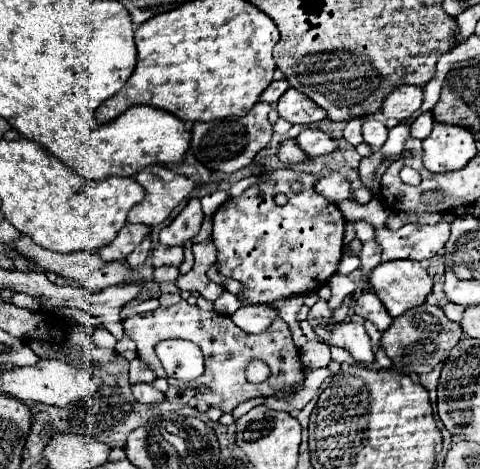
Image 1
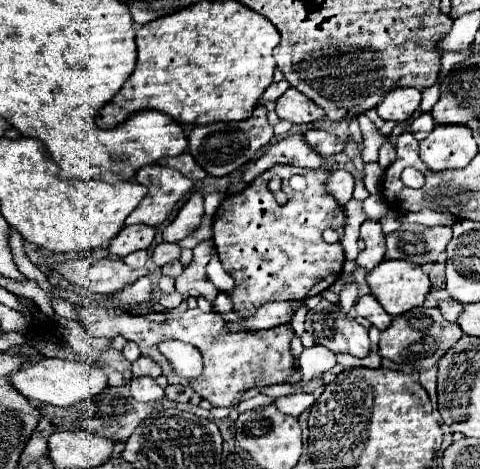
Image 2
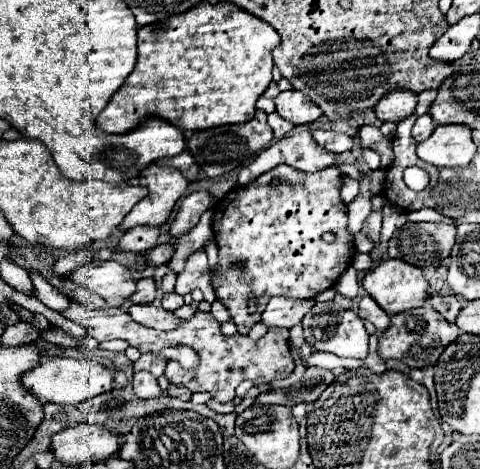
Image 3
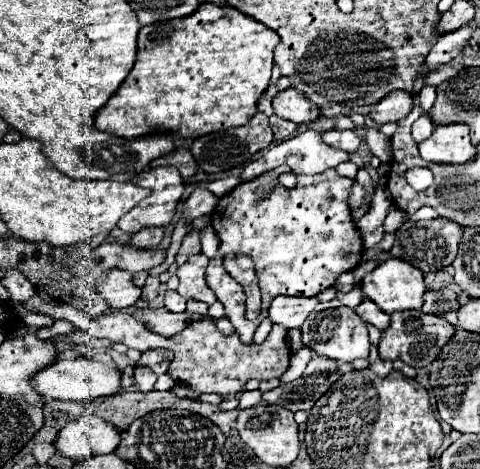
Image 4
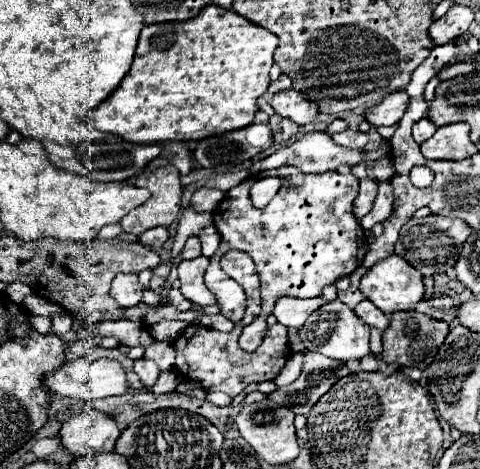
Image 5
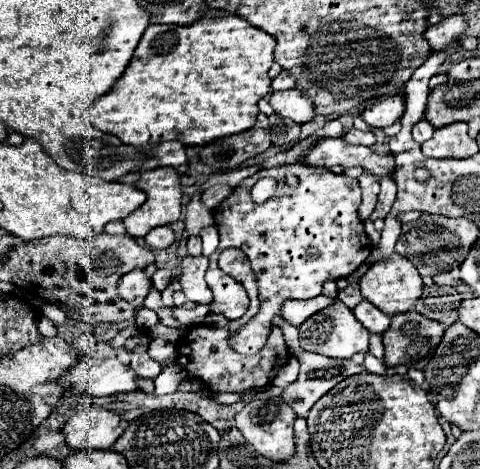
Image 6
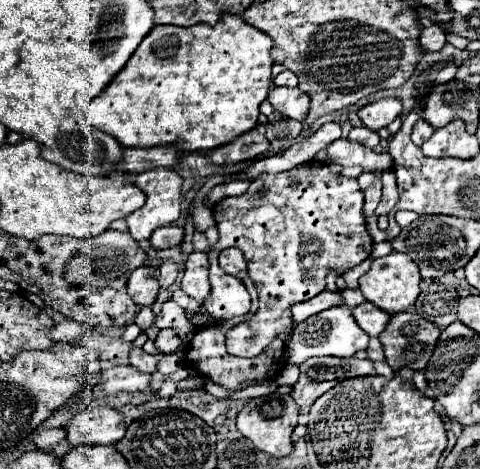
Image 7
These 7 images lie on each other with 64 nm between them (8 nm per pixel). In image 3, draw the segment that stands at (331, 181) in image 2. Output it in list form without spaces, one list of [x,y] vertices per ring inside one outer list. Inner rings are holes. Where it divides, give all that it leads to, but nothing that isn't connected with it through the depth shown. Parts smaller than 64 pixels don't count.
[[[346,174],[340,176],[340,182],[342,182],[342,186],[340,186],[340,196],[342,196],[342,200],[348,204],[348,202],[352,202],[352,200],[358,196],[358,182],[356,182],[354,178],[346,176]]]

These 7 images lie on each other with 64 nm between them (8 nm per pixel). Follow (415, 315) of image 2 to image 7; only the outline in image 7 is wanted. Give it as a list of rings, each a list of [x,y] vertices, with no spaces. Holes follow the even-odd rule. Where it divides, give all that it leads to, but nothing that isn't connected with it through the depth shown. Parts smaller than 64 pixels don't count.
[[[416,312],[394,314],[380,336],[386,362],[394,370],[402,366],[424,370],[434,352],[440,332],[442,330],[436,324],[424,320]]]

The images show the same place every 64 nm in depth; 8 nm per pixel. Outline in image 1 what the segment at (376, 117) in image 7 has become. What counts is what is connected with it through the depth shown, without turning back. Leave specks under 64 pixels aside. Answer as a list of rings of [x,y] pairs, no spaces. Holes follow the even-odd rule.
[[[404,86],[404,88],[396,88],[396,92],[392,92],[384,106],[382,106],[382,114],[386,118],[396,118],[396,120],[406,120],[408,116],[412,116],[414,112],[420,110],[424,100],[424,90],[420,86]]]

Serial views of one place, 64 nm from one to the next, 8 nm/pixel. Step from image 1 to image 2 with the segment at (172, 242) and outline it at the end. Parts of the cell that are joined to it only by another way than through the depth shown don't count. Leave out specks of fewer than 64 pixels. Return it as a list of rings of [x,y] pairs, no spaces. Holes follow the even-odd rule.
[[[192,194],[190,200],[182,206],[174,222],[164,230],[164,242],[180,242],[182,238],[190,236],[202,222],[204,218],[204,208],[202,208],[204,196],[202,194]]]

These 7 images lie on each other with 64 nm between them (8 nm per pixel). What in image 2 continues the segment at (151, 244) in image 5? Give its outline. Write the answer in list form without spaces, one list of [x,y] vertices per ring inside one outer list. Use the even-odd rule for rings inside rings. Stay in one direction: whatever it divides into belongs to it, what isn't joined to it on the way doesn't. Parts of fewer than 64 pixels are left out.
[[[134,224],[134,226],[124,226],[118,236],[110,242],[110,246],[106,248],[108,256],[118,256],[124,258],[136,250],[142,248],[150,248],[152,240],[154,240],[156,228],[146,226],[146,224]]]

